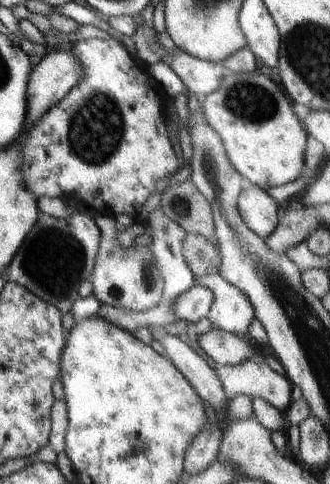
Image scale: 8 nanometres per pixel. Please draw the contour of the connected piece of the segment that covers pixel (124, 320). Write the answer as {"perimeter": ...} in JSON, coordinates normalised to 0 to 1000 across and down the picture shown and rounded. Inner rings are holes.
{"perimeter":[[[482,430],[445,448],[452,450],[433,465],[436,469],[458,467],[464,477],[455,523],[464,527],[470,545],[476,548],[497,583],[497,597],[485,626],[470,636],[445,638],[445,643],[379,640],[370,636],[306,630],[300,647],[288,651],[303,653],[339,671],[358,674],[364,680],[397,688],[409,680],[436,674],[445,676],[445,671],[500,678],[506,671],[536,667],[545,659],[530,649],[530,622],[536,622],[536,614],[545,614],[555,605],[564,605],[579,593],[588,593],[600,585],[555,531],[552,504],[567,481],[536,465],[536,461],[527,461],[512,448],[503,448]]]}

